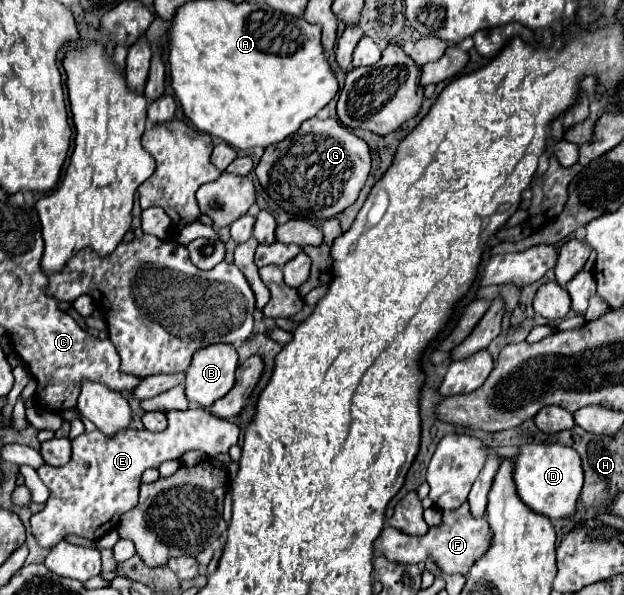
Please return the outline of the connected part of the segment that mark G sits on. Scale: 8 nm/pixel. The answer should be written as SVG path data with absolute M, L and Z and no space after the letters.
M312 117L282 143L266 147L256 175L268 197L298 219L330 219L348 209L370 173L370 149L338 119Z

